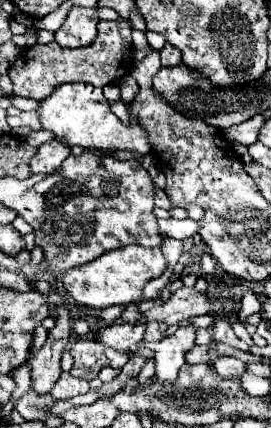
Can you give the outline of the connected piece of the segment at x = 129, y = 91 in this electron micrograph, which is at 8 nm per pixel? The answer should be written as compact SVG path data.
M127 75L125 83L121 85L121 97L125 99L125 103L131 103L133 97L138 93L138 85L135 83L135 79L131 75Z

